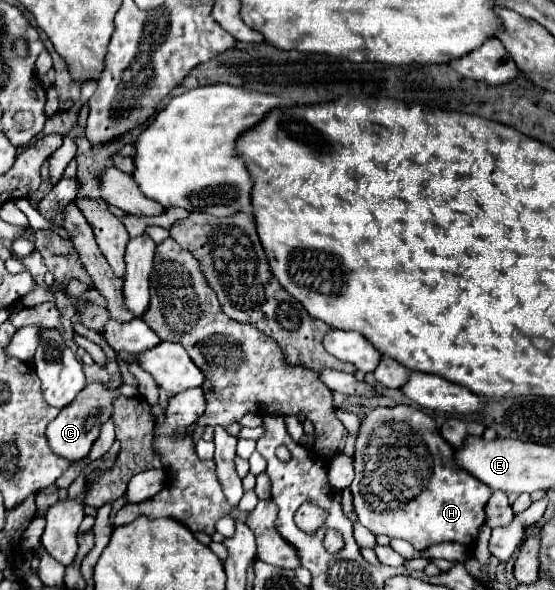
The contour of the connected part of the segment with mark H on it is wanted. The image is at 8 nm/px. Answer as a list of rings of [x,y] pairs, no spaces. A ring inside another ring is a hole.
[[[409,405],[369,411],[355,441],[353,457],[355,479],[351,493],[355,513],[375,535],[385,533],[405,539],[417,551],[445,541],[475,547],[479,529],[485,523],[485,503],[491,489],[453,467],[453,447],[445,443],[425,411]]]

